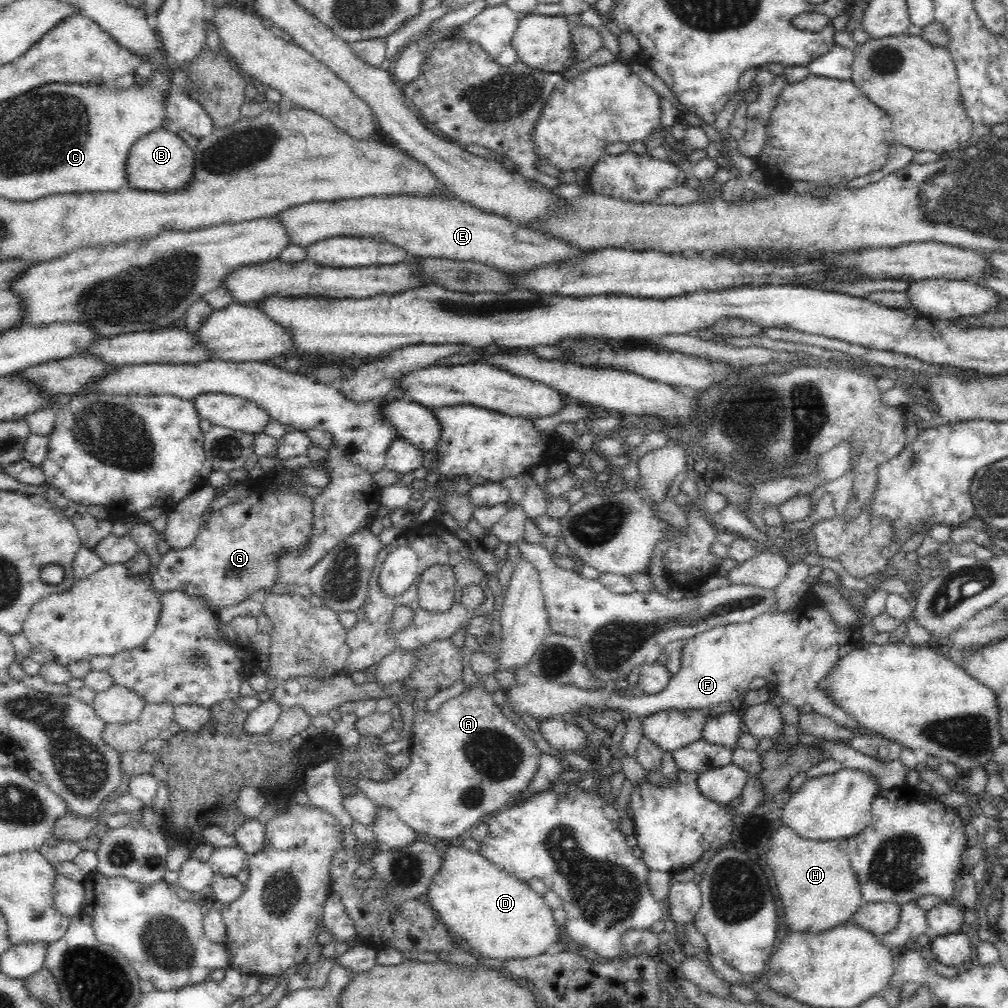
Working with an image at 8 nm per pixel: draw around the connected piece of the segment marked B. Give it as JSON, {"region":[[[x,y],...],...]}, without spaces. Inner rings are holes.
{"region":[[[160,128],[138,138],[126,154],[126,179],[130,189],[175,192],[189,186],[193,178],[194,153],[177,133]]]}

